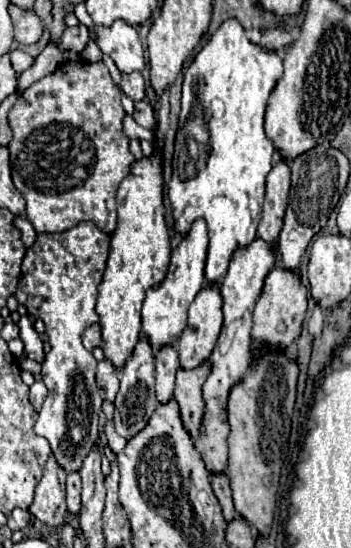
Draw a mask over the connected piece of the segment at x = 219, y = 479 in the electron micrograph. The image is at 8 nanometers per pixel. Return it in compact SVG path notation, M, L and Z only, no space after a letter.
M213 473L211 475L211 485L213 485L215 497L219 499L219 503L223 507L225 519L231 521L231 517L237 517L235 515L235 509L233 509L233 497L231 497L231 487L229 487L227 475L225 473Z

